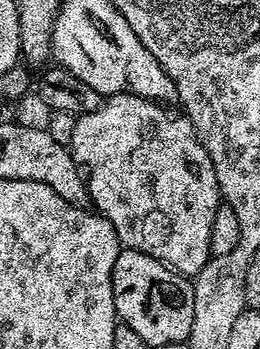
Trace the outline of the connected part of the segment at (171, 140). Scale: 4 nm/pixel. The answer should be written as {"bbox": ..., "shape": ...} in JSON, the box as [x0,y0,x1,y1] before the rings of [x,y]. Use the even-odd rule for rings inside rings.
{"bbox":[69,93,221,279],"shape":[[[112,93],[93,111],[76,116],[69,148],[85,170],[90,204],[113,223],[120,246],[141,251],[191,279],[213,255],[209,235],[221,198],[213,163],[195,136],[191,120],[167,109],[166,104],[132,93]]]}

